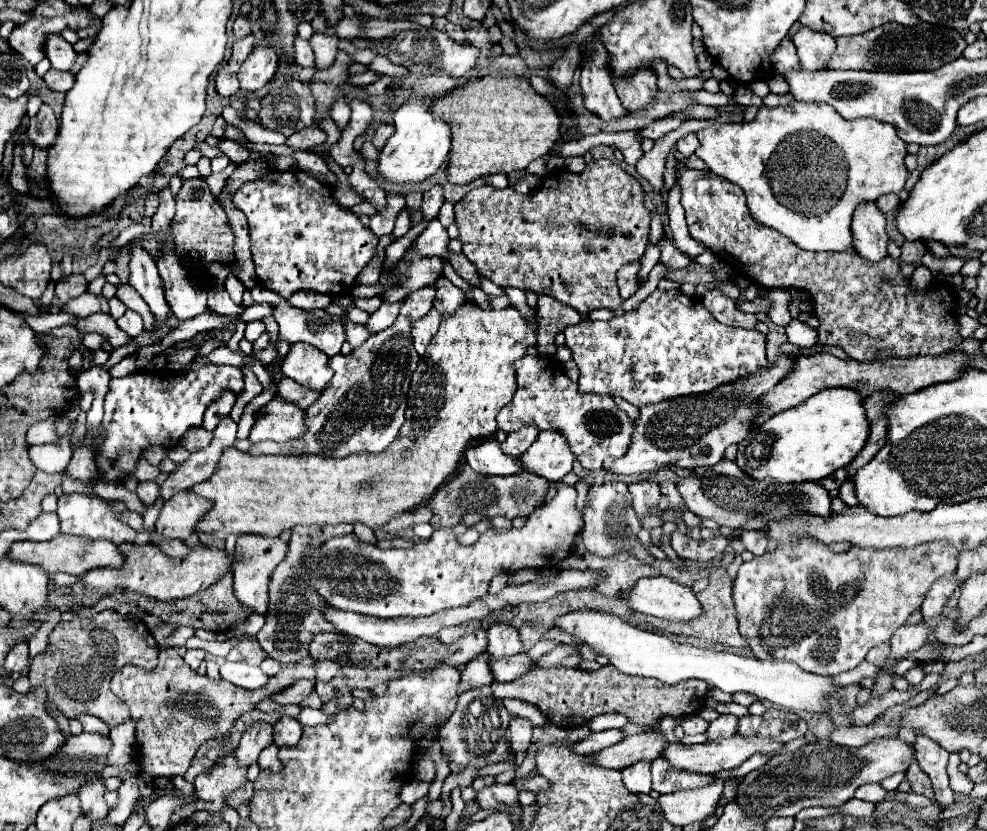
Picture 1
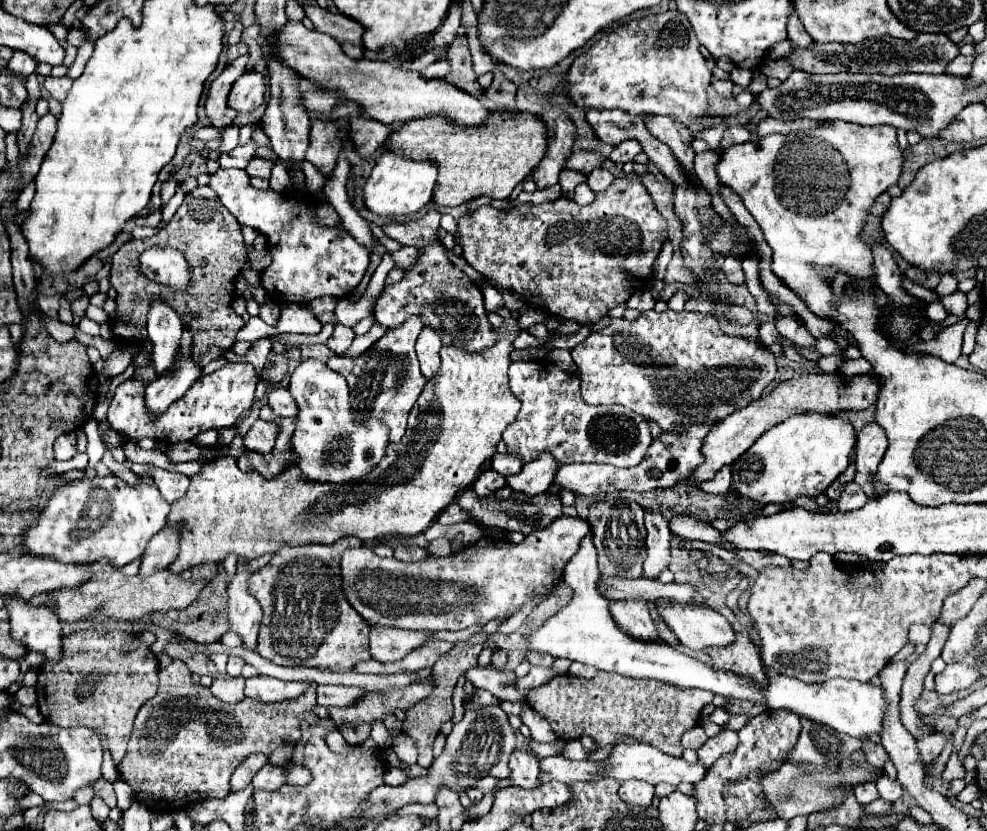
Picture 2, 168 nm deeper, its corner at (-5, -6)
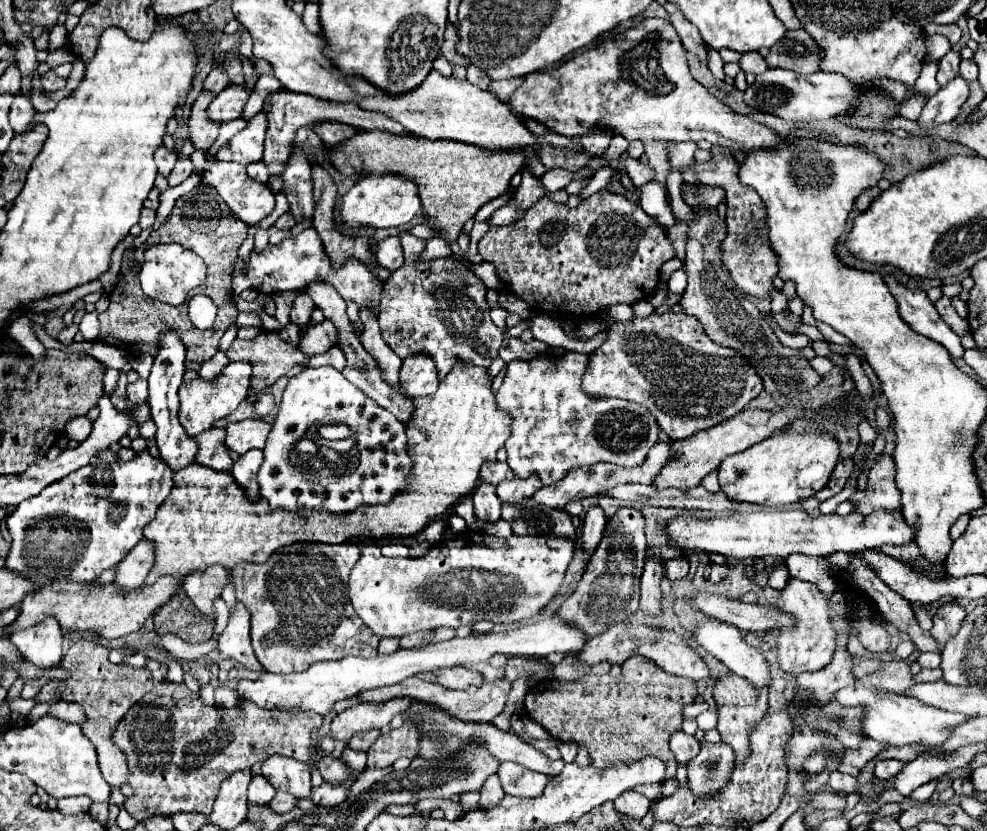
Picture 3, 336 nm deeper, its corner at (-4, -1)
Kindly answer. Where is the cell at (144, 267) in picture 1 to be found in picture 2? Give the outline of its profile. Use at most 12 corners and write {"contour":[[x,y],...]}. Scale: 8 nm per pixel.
{"contour":[[156,298],[148,310],[148,338],[158,376],[172,370],[182,320]]}

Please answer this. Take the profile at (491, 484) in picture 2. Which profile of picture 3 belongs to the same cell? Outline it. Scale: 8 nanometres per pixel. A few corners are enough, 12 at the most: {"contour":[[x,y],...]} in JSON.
{"contour":[[493,485],[473,493],[475,517],[481,523],[501,519],[501,503]]}

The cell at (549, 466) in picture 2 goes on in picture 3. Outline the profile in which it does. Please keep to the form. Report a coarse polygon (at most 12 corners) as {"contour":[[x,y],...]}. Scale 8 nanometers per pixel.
{"contour":[[539,477],[497,485],[501,503],[519,503],[543,487]]}

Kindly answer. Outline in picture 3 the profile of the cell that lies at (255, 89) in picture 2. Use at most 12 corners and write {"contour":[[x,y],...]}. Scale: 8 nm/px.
{"contour":[[229,85],[209,103],[207,119],[219,125],[241,117],[247,89]]}

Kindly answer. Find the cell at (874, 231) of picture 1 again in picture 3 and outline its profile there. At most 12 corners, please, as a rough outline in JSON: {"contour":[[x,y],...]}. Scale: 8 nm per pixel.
{"contour":[[885,283],[915,333],[941,343],[953,359],[965,349],[927,293]]}

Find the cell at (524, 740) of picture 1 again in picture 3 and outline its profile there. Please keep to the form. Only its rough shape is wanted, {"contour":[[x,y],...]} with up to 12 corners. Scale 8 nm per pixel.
{"contour":[[511,761],[497,775],[513,797],[539,797],[547,775],[531,773]]}

